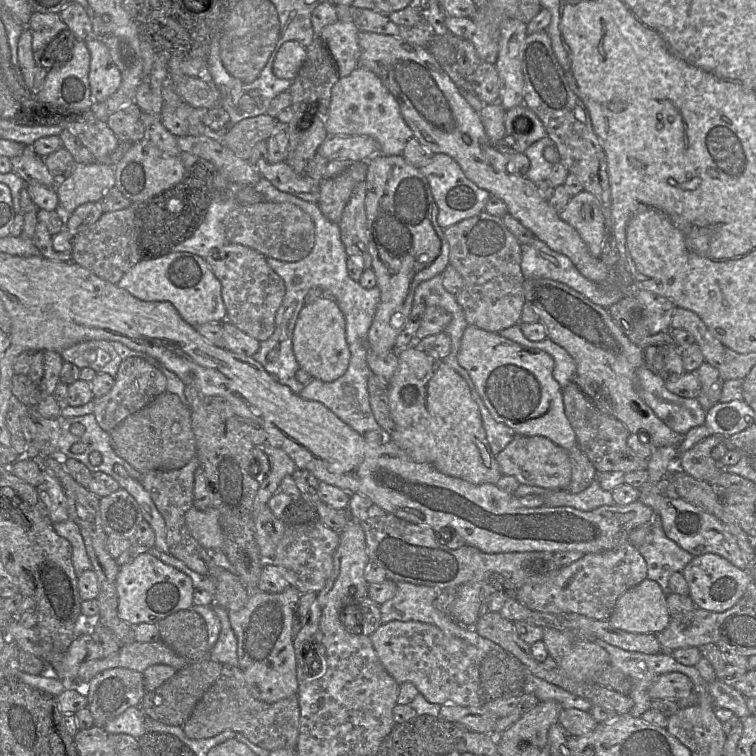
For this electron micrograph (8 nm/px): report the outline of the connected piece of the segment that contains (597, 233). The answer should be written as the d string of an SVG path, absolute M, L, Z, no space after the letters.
M582 190L569 199L559 216L577 230L590 253L600 258L605 237L605 221L596 197Z

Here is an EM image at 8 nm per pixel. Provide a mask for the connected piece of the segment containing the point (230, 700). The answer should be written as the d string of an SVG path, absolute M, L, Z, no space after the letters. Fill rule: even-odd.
M222 665L219 677L202 695L182 726L185 735L189 739L204 739L225 730L232 730L243 734L252 743L270 752L280 748L296 749L300 726L297 694L274 703L258 700L248 690L238 666Z

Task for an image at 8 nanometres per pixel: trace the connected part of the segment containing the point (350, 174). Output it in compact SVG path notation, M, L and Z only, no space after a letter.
M368 161L352 162L341 174L321 181L317 204L328 220L340 222L354 189L360 182L366 180L367 170Z

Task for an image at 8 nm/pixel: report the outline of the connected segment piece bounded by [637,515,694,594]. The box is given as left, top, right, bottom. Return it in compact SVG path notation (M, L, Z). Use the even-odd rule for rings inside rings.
M655 515L650 523L650 533L645 543L640 545L638 551L647 564L647 578L656 581L665 594L669 594L669 579L675 572L681 572L694 556L681 548L676 542L668 538L662 528L661 520Z

